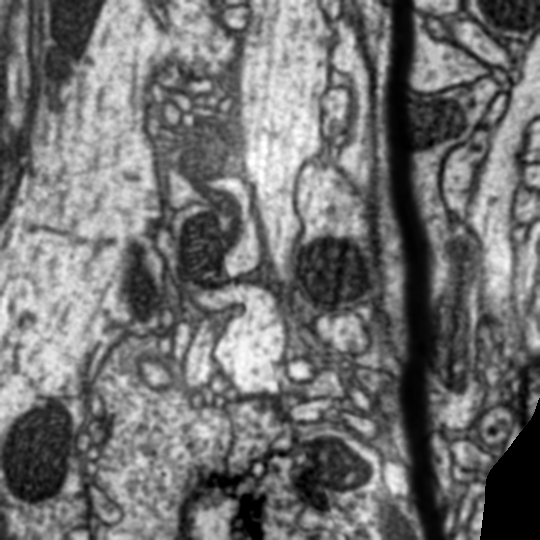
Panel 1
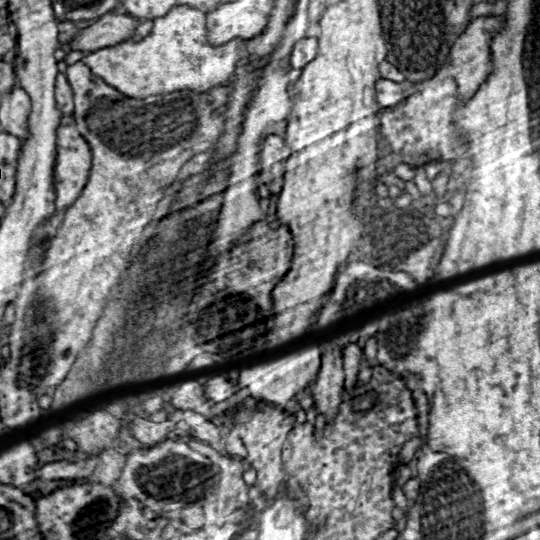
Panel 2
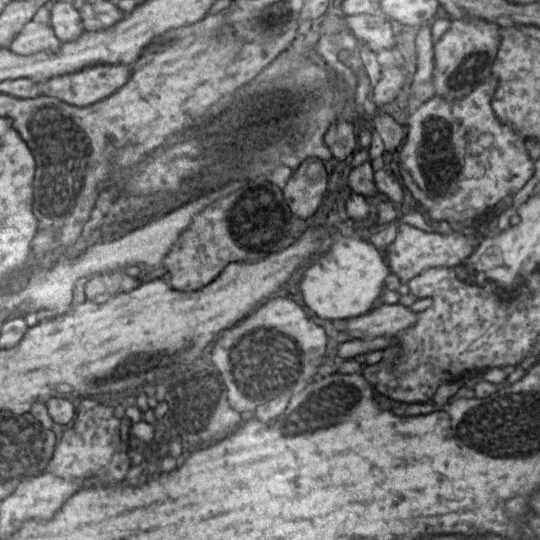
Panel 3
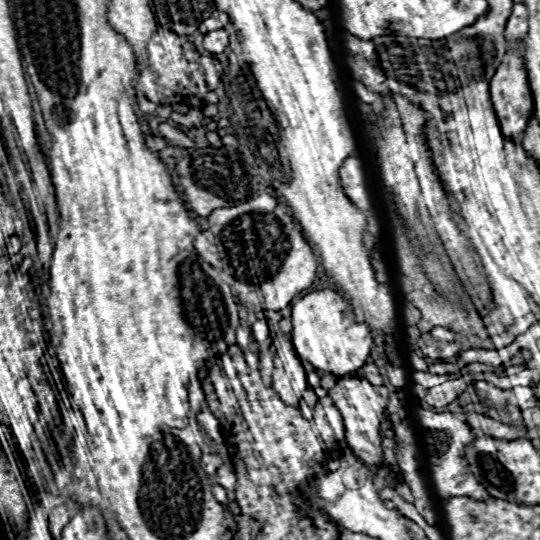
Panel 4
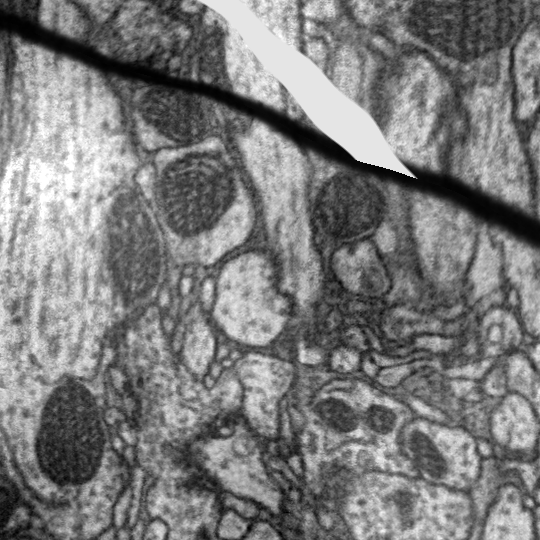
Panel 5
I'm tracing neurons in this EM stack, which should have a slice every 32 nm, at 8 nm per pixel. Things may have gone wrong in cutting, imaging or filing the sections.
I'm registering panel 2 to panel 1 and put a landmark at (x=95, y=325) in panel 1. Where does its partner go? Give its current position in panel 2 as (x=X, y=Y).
(x=434, y=374)

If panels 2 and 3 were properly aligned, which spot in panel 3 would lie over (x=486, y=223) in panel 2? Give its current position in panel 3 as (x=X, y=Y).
(x=192, y=487)

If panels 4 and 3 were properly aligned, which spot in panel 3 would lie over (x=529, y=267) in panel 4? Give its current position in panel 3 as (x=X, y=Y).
(x=255, y=48)

